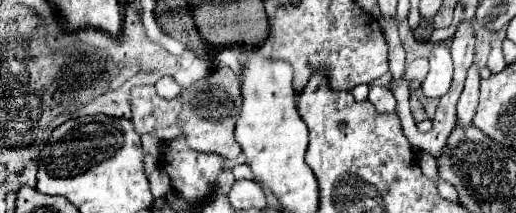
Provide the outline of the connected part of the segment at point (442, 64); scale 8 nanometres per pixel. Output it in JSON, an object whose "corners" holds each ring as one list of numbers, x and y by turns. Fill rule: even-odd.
{"corners":[[435,47,429,55,429,73,421,85,423,95,429,99,443,97,453,81,453,61,447,47]]}

